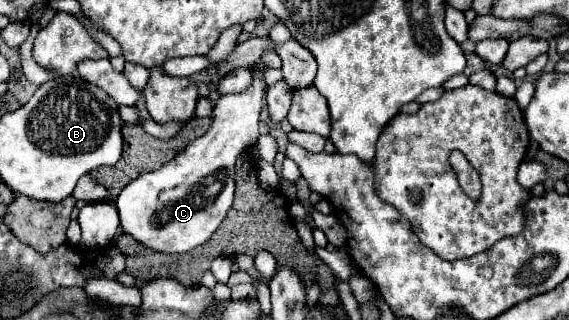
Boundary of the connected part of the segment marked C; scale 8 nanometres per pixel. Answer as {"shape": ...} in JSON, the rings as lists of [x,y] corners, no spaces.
{"shape":[[[243,92],[219,98],[209,132],[189,142],[187,148],[157,172],[141,174],[123,188],[115,204],[125,234],[155,252],[189,252],[211,238],[233,204],[235,160],[259,136],[261,106],[249,104],[245,96]]]}

